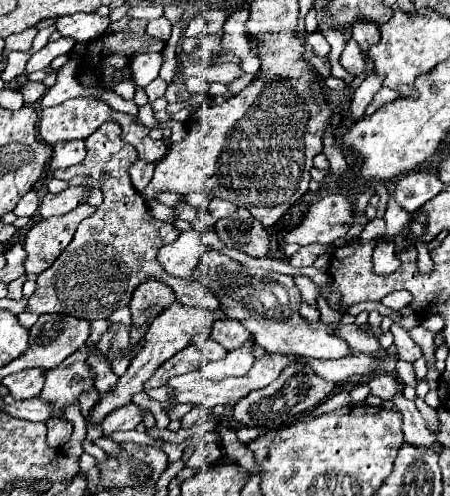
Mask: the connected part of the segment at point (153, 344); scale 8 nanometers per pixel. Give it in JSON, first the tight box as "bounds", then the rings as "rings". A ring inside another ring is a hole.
{"bounds":[91,301,215,423],"rings":[[[177,301],[169,309],[165,309],[159,317],[155,317],[155,321],[149,325],[149,329],[145,333],[145,341],[141,343],[141,349],[131,359],[129,369],[119,379],[117,387],[113,391],[109,391],[105,397],[99,399],[99,403],[95,405],[95,409],[91,413],[91,421],[101,423],[115,407],[121,407],[121,405],[129,403],[133,393],[143,391],[143,383],[153,375],[153,371],[159,365],[163,365],[167,359],[171,359],[175,353],[179,353],[185,345],[189,345],[195,335],[199,335],[203,331],[209,331],[213,327],[213,323],[215,323],[215,315],[211,311],[205,311],[201,307],[185,307],[185,305],[177,303]]]}

